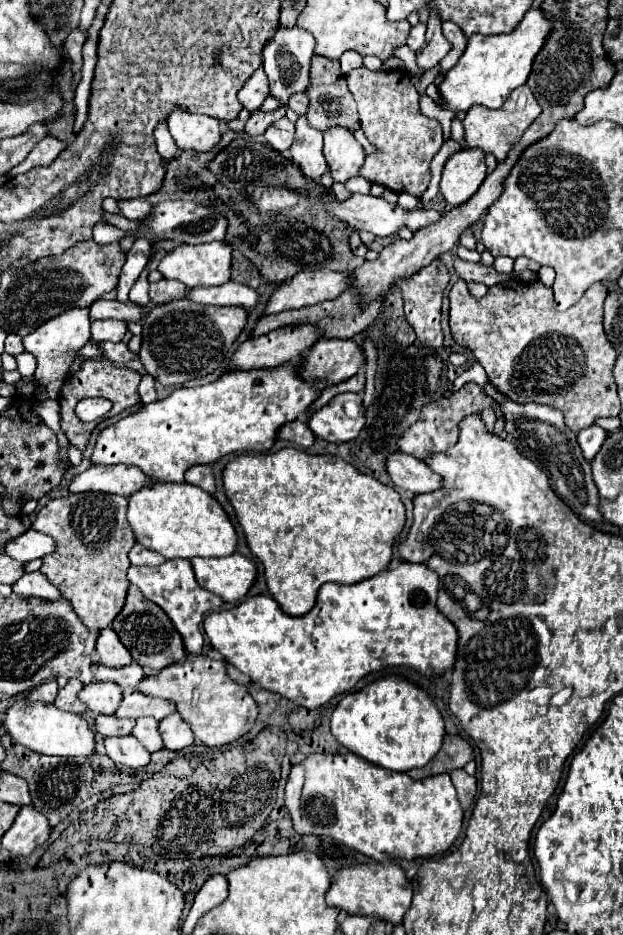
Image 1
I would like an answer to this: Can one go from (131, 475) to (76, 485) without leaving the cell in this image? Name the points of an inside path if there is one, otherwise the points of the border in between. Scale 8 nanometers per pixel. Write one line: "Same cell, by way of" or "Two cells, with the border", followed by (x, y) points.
Same cell, by way of (103, 479)

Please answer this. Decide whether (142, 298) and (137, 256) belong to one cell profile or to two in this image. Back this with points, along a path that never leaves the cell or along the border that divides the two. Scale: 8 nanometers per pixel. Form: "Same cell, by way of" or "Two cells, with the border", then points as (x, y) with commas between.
Two cells, with the border (128, 301), (128, 295), (131, 291), (131, 288), (133, 287), (133, 284), (141, 275), (141, 272), (147, 267)

